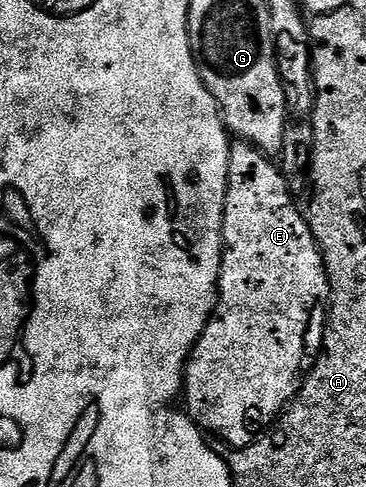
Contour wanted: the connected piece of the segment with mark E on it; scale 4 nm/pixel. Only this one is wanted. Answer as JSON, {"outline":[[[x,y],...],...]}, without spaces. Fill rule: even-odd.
{"outline":[[[234,141],[230,144],[228,157],[228,185],[226,186],[226,208],[222,218],[222,272],[218,278],[218,304],[214,306],[212,317],[198,338],[198,344],[192,349],[186,360],[184,372],[184,399],[191,419],[211,436],[219,435],[231,448],[248,447],[259,435],[263,434],[290,406],[298,393],[299,386],[307,374],[308,368],[317,360],[322,350],[322,337],[326,334],[326,316],[330,305],[330,279],[326,275],[326,266],[322,260],[322,251],[310,231],[307,216],[298,212],[295,196],[291,195],[282,176],[281,166],[265,151],[258,150],[252,143]]]}

